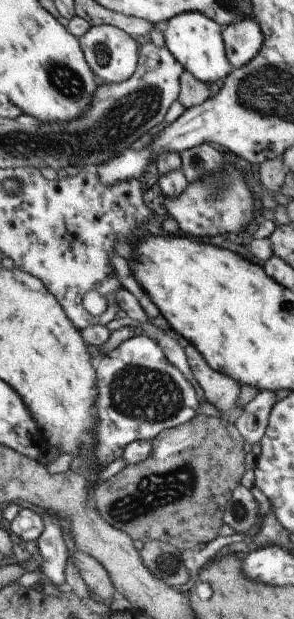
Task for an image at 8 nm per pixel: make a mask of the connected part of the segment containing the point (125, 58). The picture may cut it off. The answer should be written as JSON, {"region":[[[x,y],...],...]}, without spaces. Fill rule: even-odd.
{"region":[[[113,25],[91,27],[77,38],[85,62],[105,83],[121,82],[133,74],[138,59],[136,40]]]}

